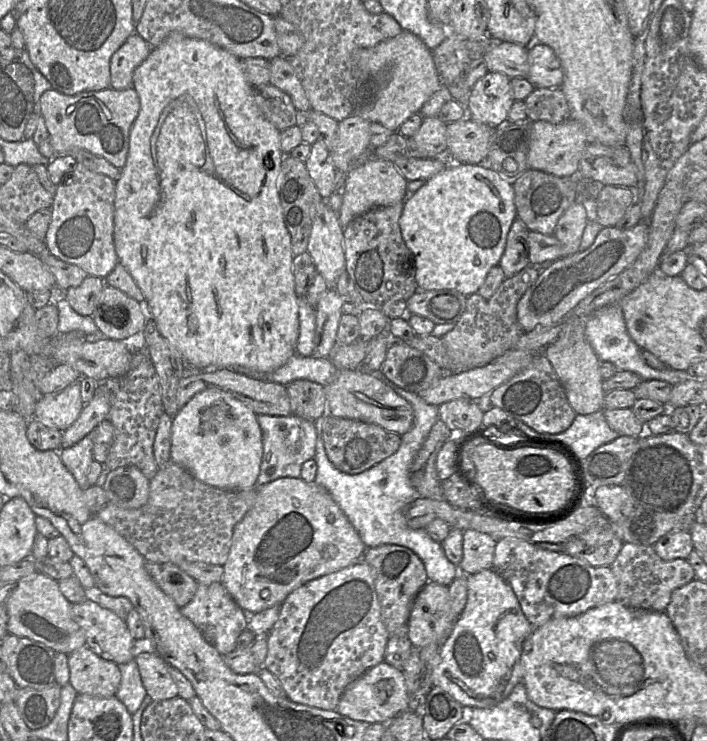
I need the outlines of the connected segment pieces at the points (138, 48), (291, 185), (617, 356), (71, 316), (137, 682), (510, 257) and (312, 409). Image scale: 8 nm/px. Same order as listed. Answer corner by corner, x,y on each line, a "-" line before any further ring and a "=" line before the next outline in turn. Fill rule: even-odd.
136,32
130,35
110,59
110,88
132,88
133,73
151,50
152,47
=
290,154
283,156
278,175
278,196
283,213
283,221
290,234
291,250
294,256
307,251
307,245
318,206
324,200
311,179
305,162
=
618,304
604,307
592,313
586,321
585,336
601,362
612,363
618,371
630,371
637,374
642,381
662,380
672,385
678,384
686,379
685,371
674,370
669,367
658,370
647,365
641,356
641,349
630,337
622,310
=
56,294
51,303
54,303
58,309
59,320
57,329
59,334
81,332
86,335
85,340
88,342
95,342
106,338
101,334
92,317
78,314
62,294
=
135,658
127,663
118,665
118,667
121,673
121,681
115,696
124,704
128,712
133,715
147,693
=
516,217
509,229
504,252
498,262
506,278
530,265
525,242
528,231
523,221
=
295,380
288,384
292,414
315,422
327,414
325,386
310,380

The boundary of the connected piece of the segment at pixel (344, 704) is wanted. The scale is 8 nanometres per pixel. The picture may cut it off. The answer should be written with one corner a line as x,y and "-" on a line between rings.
383,661
368,669
345,688
335,710
353,720
387,724
406,711
408,704
409,694
403,671

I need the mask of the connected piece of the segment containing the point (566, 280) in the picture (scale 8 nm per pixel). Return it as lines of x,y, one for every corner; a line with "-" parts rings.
643,220
627,230
615,226
603,227
597,234
593,244
586,250
578,251
573,255
562,257
547,264
518,302
517,319
522,329
525,332
530,332
537,327
548,327
561,323
582,300
634,263
646,245
648,234
649,222

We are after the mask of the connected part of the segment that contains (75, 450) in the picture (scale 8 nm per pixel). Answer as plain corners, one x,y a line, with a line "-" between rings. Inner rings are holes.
94,430
75,445
68,448
62,448
59,451
63,464
74,476
83,491
90,487
87,480
87,474
90,464
94,460
92,455
93,440

